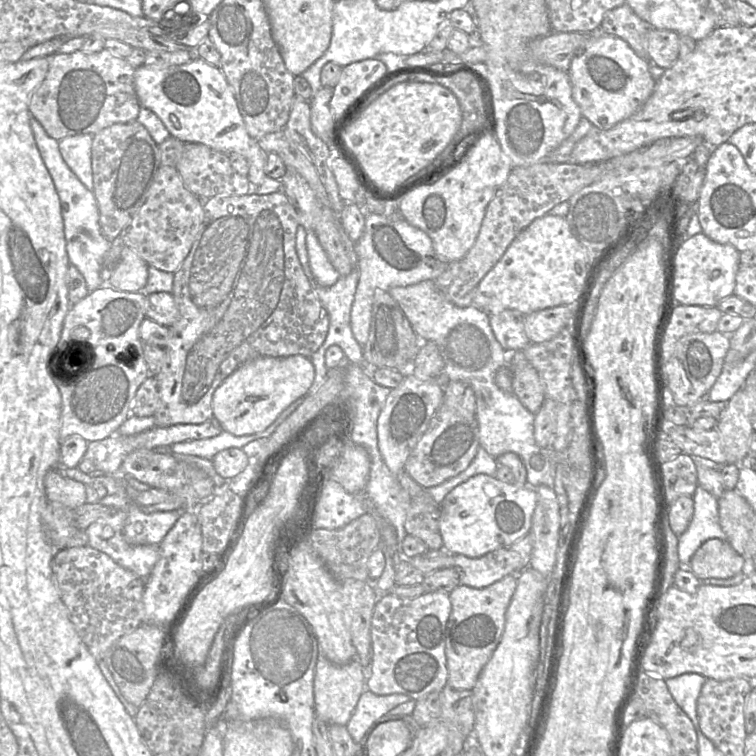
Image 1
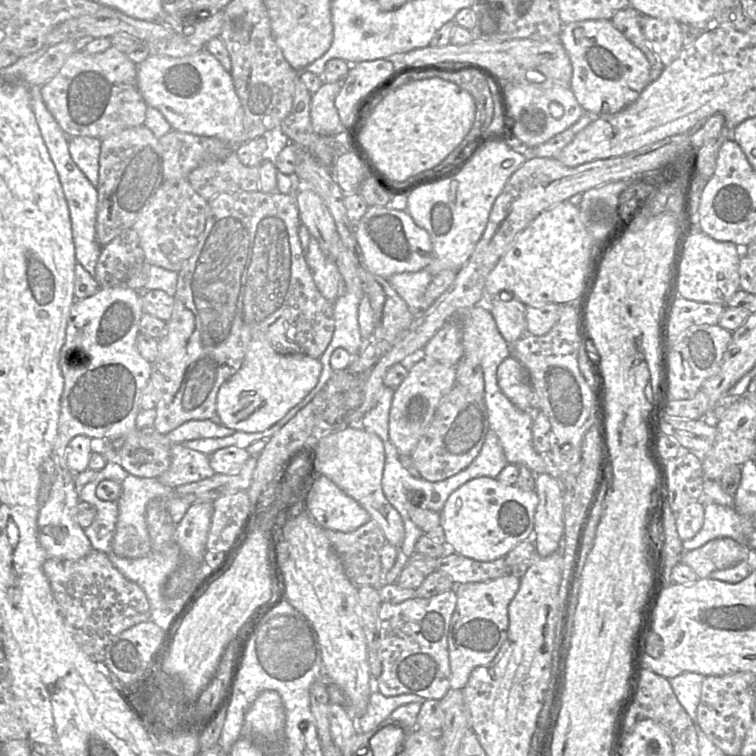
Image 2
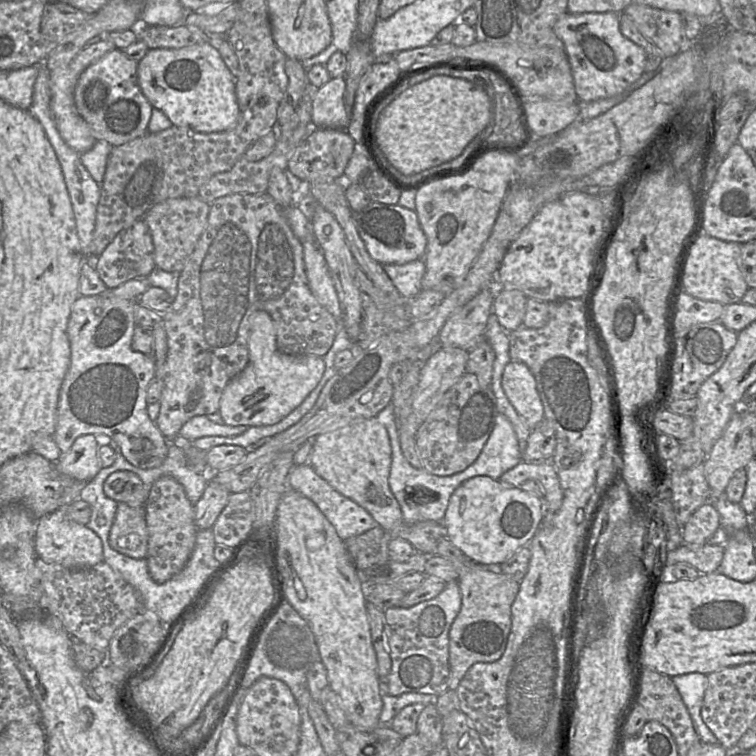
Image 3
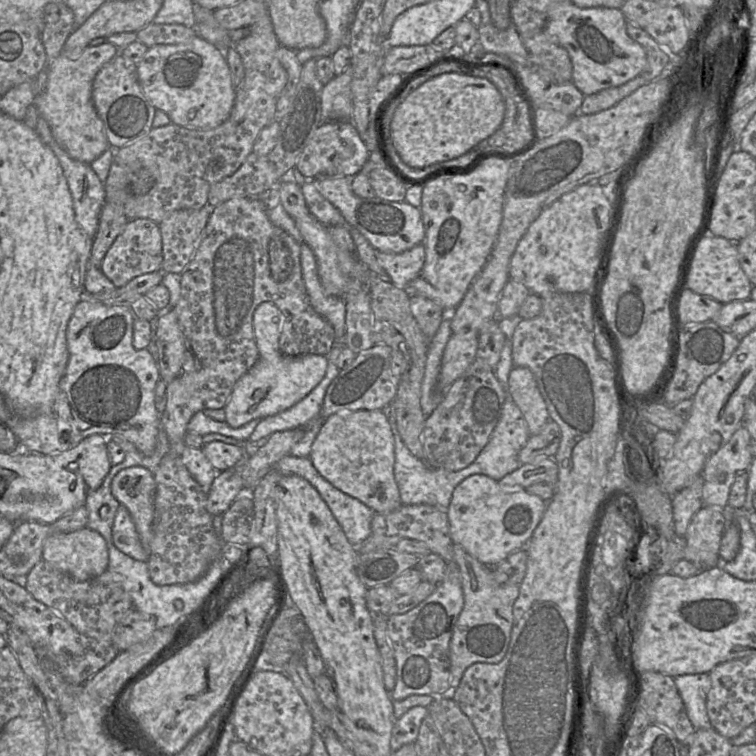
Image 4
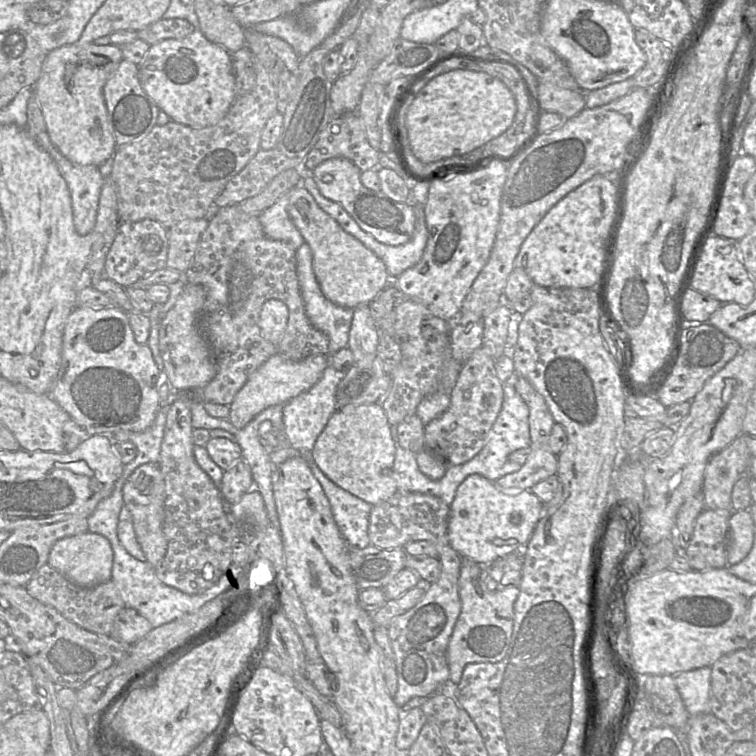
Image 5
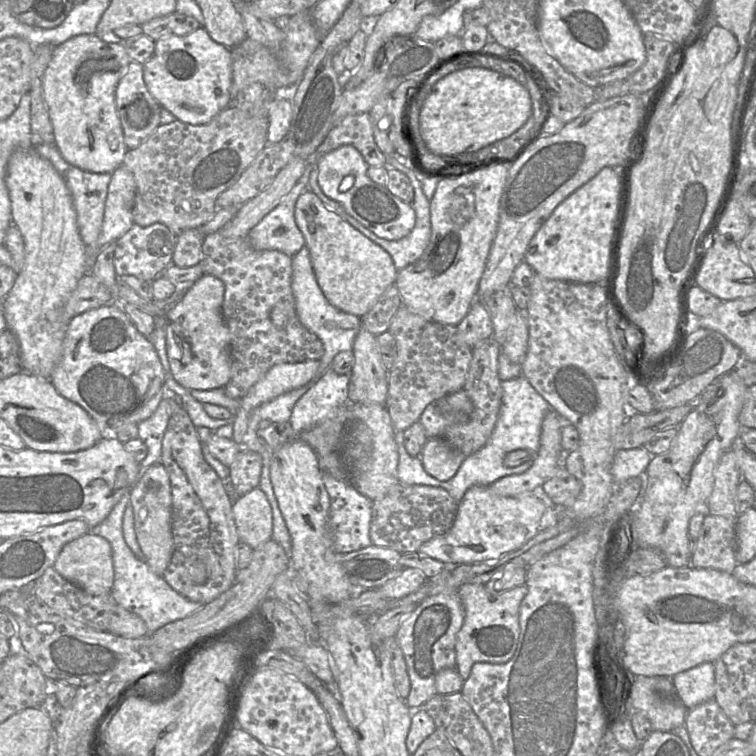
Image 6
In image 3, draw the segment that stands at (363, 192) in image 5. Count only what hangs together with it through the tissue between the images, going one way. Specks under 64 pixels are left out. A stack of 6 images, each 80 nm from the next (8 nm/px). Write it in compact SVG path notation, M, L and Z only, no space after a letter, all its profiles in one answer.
M371 202L363 210L353 212L360 237L371 257L381 264L405 264L424 259L427 238L415 210L398 204Z

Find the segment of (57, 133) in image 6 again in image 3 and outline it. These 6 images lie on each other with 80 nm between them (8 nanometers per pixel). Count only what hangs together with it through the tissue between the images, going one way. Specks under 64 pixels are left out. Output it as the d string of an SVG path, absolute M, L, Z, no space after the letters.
M103 39L83 48L66 67L50 71L50 107L59 134L65 143L79 155L92 149L97 140L93 136L89 125L77 112L74 102L74 89L82 72L114 48L116 48L115 45L109 39Z

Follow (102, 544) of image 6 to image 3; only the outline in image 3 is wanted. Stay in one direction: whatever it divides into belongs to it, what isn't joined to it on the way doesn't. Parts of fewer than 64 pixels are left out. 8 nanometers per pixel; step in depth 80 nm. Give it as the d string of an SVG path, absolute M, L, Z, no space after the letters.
M67 507L40 517L35 525L35 551L39 558L69 568L92 567L104 561L100 537L86 525L71 521L66 514Z

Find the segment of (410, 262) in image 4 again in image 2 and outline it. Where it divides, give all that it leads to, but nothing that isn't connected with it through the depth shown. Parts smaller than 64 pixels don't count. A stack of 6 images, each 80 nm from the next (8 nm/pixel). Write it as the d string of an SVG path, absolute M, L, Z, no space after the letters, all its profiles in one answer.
M422 269L417 272L394 274L389 281L409 309L416 314L426 310L423 296L432 279L433 276L430 272L427 269Z

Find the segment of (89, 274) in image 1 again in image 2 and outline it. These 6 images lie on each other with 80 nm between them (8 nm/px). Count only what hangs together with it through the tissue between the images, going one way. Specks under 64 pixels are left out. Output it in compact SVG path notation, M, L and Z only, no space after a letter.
M40 88L31 89L31 108L35 115L37 125L39 127L43 141L47 147L53 164L55 165L57 174L67 205L72 227L73 242L75 245L75 258L87 272L95 277L95 269L98 257L102 247L96 237L96 218L97 218L97 201L98 193L95 186L87 179L83 172L74 163L69 153L69 137L61 130L60 126L47 109Z

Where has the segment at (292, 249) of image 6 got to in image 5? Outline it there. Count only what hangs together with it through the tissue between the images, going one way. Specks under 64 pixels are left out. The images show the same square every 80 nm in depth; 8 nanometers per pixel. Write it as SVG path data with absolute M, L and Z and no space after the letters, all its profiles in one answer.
M289 192L266 208L259 215L259 221L267 237L288 243L297 250L305 240L289 216L288 204Z

